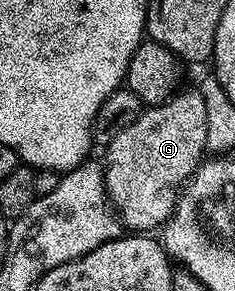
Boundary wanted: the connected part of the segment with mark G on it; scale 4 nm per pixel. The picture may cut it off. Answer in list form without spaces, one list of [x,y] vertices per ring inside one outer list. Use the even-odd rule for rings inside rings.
[[[182,88],[168,101],[143,109],[139,118],[128,124],[128,128],[124,128],[124,132],[120,132],[120,136],[116,136],[116,140],[112,140],[109,146],[105,147],[106,195],[127,231],[154,232],[166,225],[174,211],[174,205],[178,202],[182,187],[204,161],[207,153],[206,135],[207,109],[204,108],[204,98],[200,90]]]

